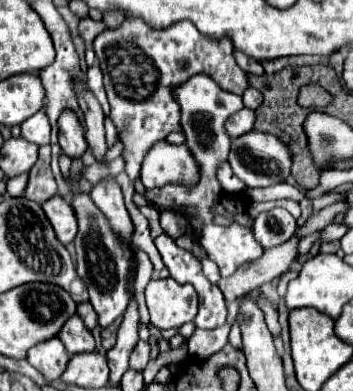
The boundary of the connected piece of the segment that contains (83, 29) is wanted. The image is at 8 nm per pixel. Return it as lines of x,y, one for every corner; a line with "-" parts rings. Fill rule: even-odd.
83,18
83,20
79,22
77,30
79,30
79,36
83,38
83,42
85,42
85,44
91,44
93,38
105,30
105,24
103,24
103,22
95,22
95,20
91,20
91,18

